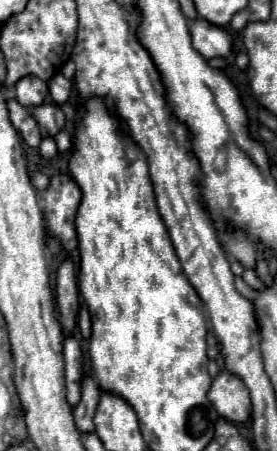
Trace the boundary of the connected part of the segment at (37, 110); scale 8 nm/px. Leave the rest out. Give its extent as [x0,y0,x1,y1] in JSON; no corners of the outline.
[32,104,66,138]

